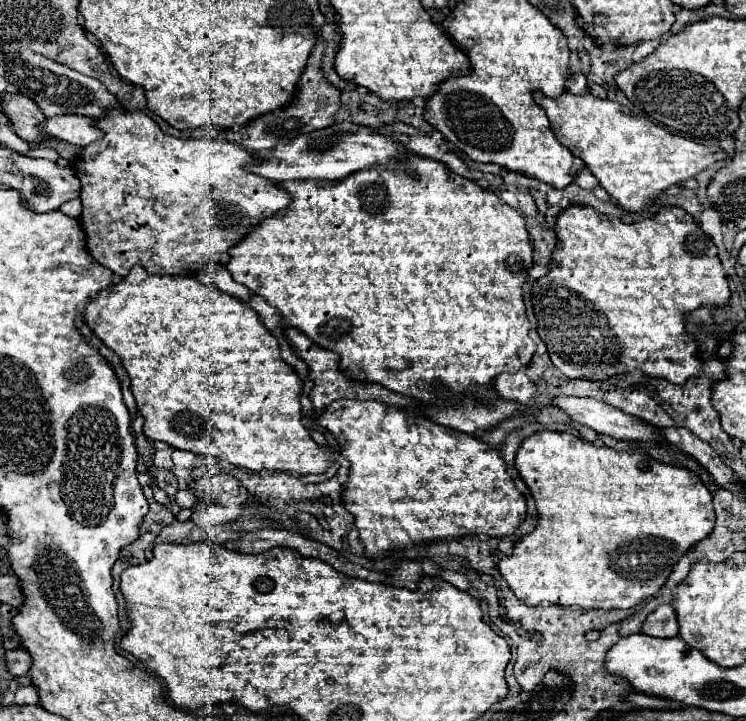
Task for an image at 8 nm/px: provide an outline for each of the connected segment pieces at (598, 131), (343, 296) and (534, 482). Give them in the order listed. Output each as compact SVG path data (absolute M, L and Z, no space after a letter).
M542 91L534 93L536 103L546 111L550 119L552 133L556 139L568 147L576 157L580 157L586 165L586 169L598 179L600 187L624 209L624 211L642 211L648 201L652 201L658 193L668 189L670 185L678 185L688 177L696 177L702 169L720 163L726 159L724 151L712 151L706 145L700 145L696 141L684 139L680 135L674 135L666 131L660 125L654 125L650 119L632 115L624 105L610 101L610 99L600 99L594 95L572 95L572 93L562 93L560 97L552 99L546 97Z
M416 153L402 157L402 161L398 161L398 169L362 169L362 173L346 177L346 181L284 181L278 183L278 187L288 191L292 199L290 205L260 221L258 227L254 227L238 245L230 247L230 261L226 263L226 269L236 283L246 285L276 307L288 325L298 327L322 349L338 353L340 367L346 377L380 383L390 391L420 401L434 401L438 387L448 387L456 395L472 395L478 401L496 401L498 393L492 387L494 377L500 373L516 373L530 363L534 355L534 341L528 335L530 323L524 313L522 283L532 267L532 245L528 241L522 213L506 205L490 189L454 173L442 161Z
M536 431L534 435L526 437L520 443L514 461L516 461L516 469L518 469L522 481L528 485L528 489L536 501L538 523L536 523L536 529L532 533L522 535L520 539L514 541L512 555L502 555L500 551L494 551L494 553L498 553L498 557L500 557L498 569L500 569L502 577L508 581L508 585L516 593L516 597L520 601L524 601L526 605L550 605L550 603L554 603L554 605L578 605L582 609L632 609L638 603L642 603L644 599L652 597L666 583L676 559L682 557L696 541L704 539L714 529L712 493L700 481L700 477L696 473L684 469L684 467L660 463L644 451L616 451L616 449L610 449L604 445L596 447L596 445L592 445L592 443L572 435L572 433Z

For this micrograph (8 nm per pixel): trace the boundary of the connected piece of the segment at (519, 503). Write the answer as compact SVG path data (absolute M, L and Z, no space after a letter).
M354 399L334 401L318 415L316 423L334 435L342 445L342 455L350 461L350 481L342 487L342 503L354 515L368 557L388 551L390 545L404 547L408 543L480 533L490 537L512 535L526 517L526 501L508 475L500 453L468 433L446 429L426 417L410 415L380 401Z

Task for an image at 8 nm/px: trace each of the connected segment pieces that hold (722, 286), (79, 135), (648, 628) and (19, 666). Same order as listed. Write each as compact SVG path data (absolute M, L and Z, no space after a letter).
M570 205L568 209L560 211L556 217L554 225L558 245L554 249L554 257L550 257L550 273L536 279L532 285L532 305L534 305L534 315L538 319L538 335L548 347L552 363L566 375L566 377L578 377L578 379L592 379L592 381L602 381L606 377L614 377L618 373L628 373L632 369L640 369L650 377L666 377L670 383L686 383L688 377L694 377L702 369L702 361L696 357L698 347L692 335L686 333L684 329L684 317L686 313L712 303L712 305L726 305L730 299L730 287L722 269L722 263L718 259L718 247L714 241L696 225L694 217L688 215L680 207L662 207L656 215L646 217L642 221L626 225L622 219L608 217L608 215L598 215L592 207L580 207L580 205Z
M58 115L58 117L44 119L40 123L40 131L54 139L80 145L80 147L86 147L88 143L102 137L102 131L94 127L92 119L82 115Z
M658 605L642 623L642 633L658 639L670 639L678 635L676 613L670 605Z
M18 647L14 651L6 651L6 667L14 677L26 675L30 665L32 665L32 659L28 657L28 651L24 651L22 647Z

